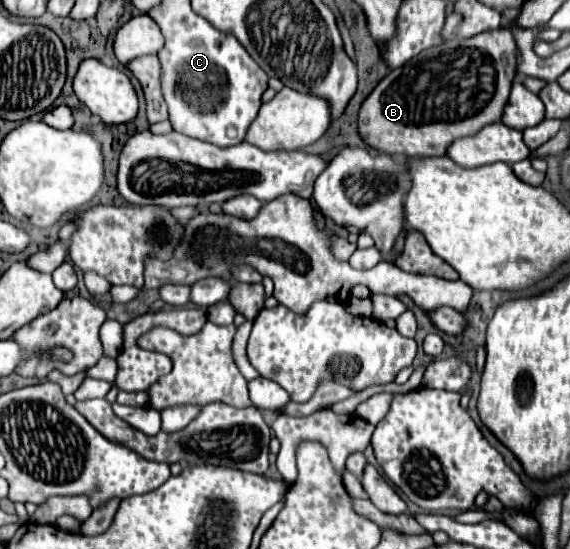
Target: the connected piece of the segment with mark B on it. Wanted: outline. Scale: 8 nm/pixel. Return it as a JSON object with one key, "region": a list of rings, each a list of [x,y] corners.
{"region":[[[507,29],[485,31],[471,39],[451,39],[443,45],[421,51],[403,67],[393,69],[363,101],[359,111],[359,133],[373,149],[389,155],[405,157],[439,157],[459,137],[479,133],[481,127],[491,125],[503,117],[509,99],[511,83],[517,71],[517,45]]]}

